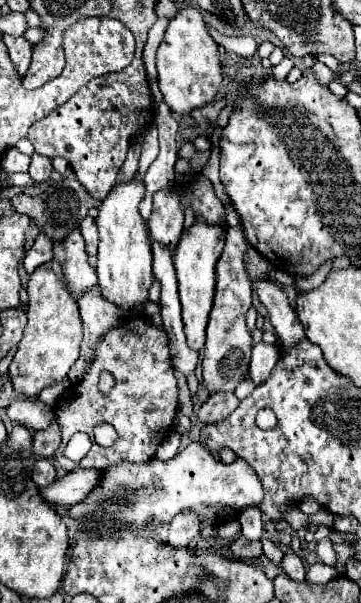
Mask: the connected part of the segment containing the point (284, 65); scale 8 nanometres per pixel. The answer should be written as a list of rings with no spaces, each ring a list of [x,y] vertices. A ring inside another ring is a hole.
[[[285,57],[278,65],[271,67],[268,75],[274,79],[285,80],[293,67],[292,60]]]

